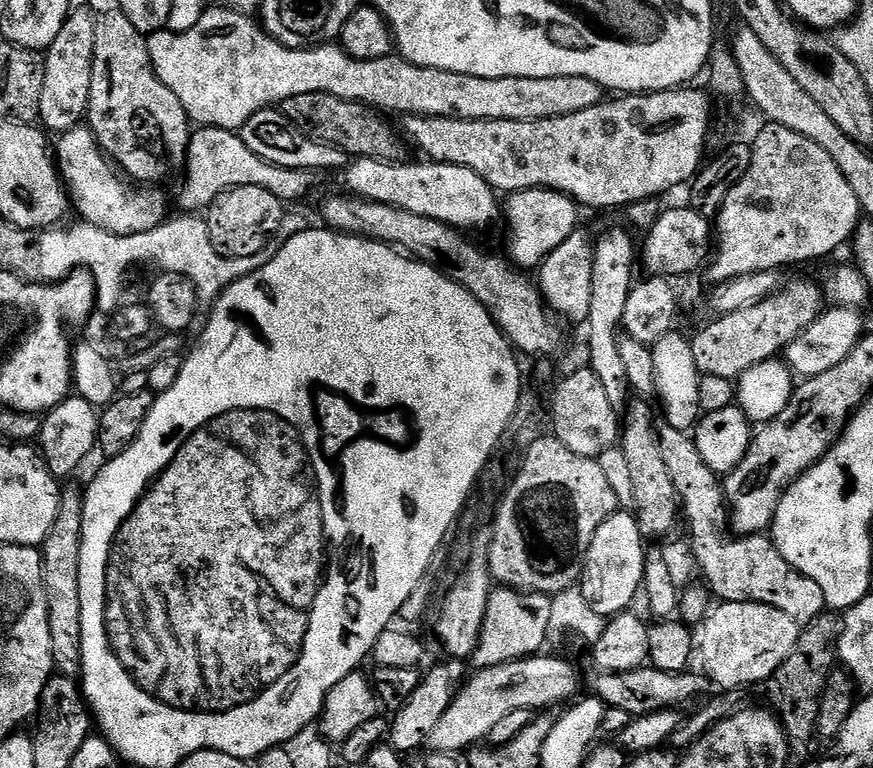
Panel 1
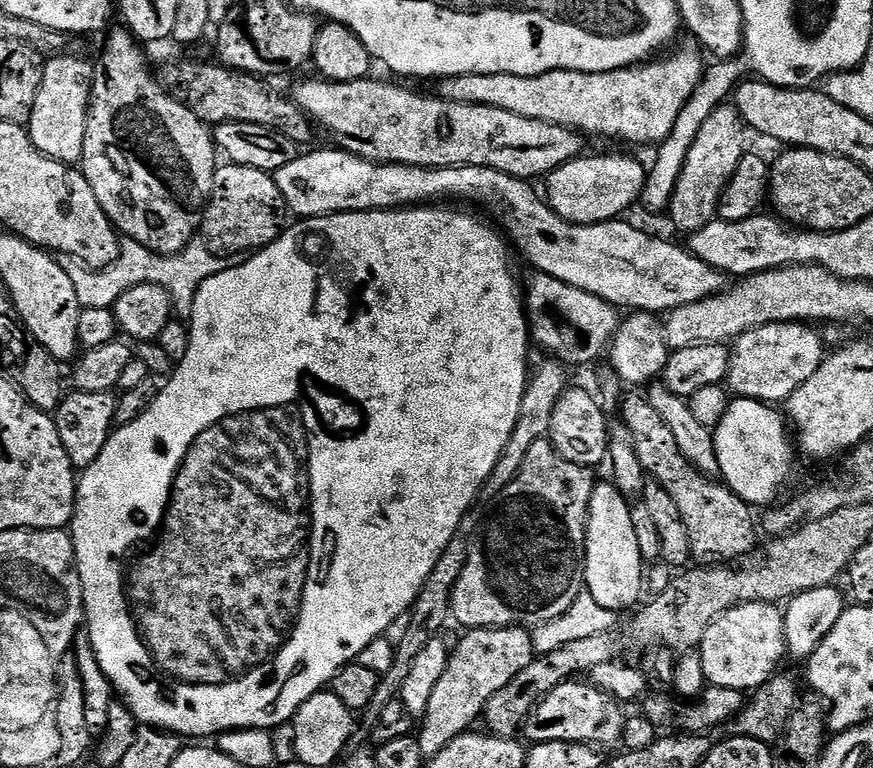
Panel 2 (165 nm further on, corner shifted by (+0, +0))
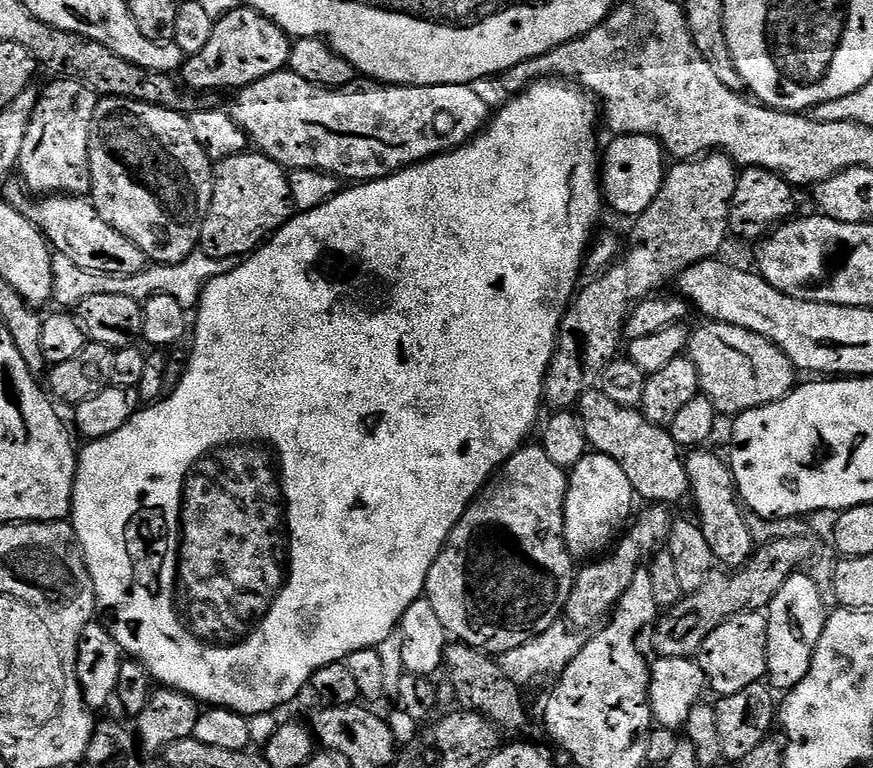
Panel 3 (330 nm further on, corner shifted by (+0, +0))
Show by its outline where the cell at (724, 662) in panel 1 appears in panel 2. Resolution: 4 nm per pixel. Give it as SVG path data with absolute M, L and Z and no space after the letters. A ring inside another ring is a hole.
M759 600L726 610L706 630L698 649L702 658L702 670L708 684L747 693L763 686L777 675L780 659L786 656L784 614L775 604Z

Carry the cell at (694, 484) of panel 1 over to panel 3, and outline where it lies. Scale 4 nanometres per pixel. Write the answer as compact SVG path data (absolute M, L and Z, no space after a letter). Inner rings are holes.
M599 390L582 394L578 405L578 415L586 430L589 445L599 455L614 458L622 466L622 474L630 482L633 493L644 502L656 506L673 506L683 496L689 495L688 475L682 459L682 449L674 442L668 428L660 428L650 422L639 407L627 408L611 398L606 398Z

